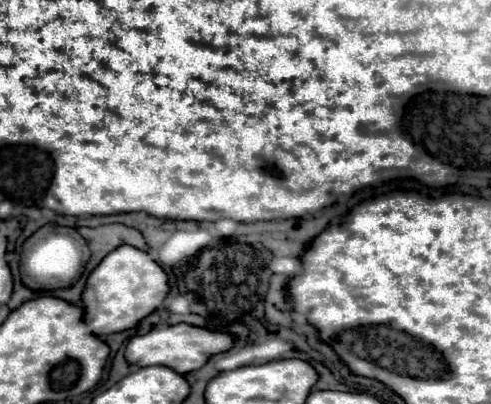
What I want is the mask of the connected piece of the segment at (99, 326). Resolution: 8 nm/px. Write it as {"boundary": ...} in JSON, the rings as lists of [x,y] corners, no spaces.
{"boundary":[[[131,246],[117,248],[115,252],[109,252],[87,278],[81,294],[83,322],[95,336],[107,336],[135,328],[139,320],[149,316],[163,302],[167,292],[167,274],[155,260]]]}

